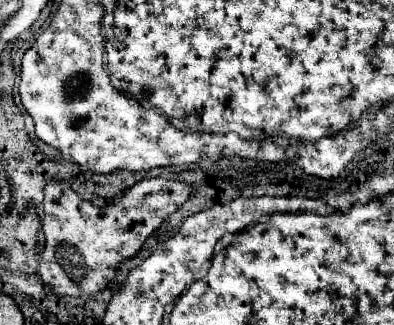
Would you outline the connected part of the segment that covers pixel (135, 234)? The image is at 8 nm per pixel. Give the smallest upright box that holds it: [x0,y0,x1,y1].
[39,178,193,296]

